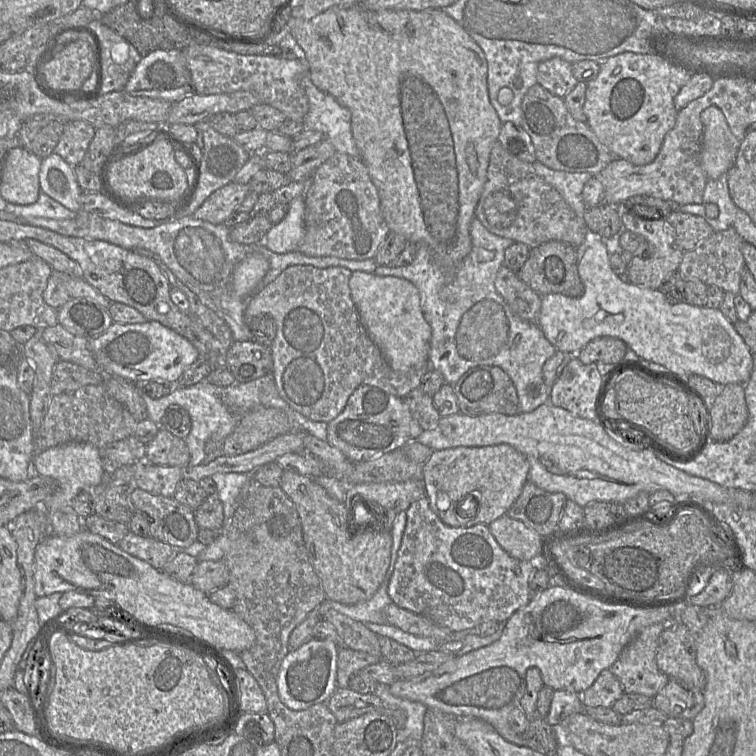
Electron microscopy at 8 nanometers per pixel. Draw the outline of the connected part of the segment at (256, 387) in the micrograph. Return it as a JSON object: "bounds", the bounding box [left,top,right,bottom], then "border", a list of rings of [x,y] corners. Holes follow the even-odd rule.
{"bounds":[141,372,328,466],"border":[[[273,372],[258,379],[246,383],[235,382],[227,387],[218,387],[209,383],[206,379],[188,387],[173,386],[172,391],[160,399],[152,399],[141,390],[142,398],[147,409],[147,419],[159,425],[166,409],[171,405],[179,405],[184,408],[191,418],[191,431],[185,438],[190,452],[188,466],[208,464],[223,454],[223,444],[229,434],[232,433],[241,417],[258,406],[272,407],[283,411],[290,420],[294,421],[293,431],[307,432],[316,438],[327,441],[328,423],[312,421],[299,412],[293,410],[279,395]],[[214,441],[218,448],[213,454],[206,455],[205,443]]]}

